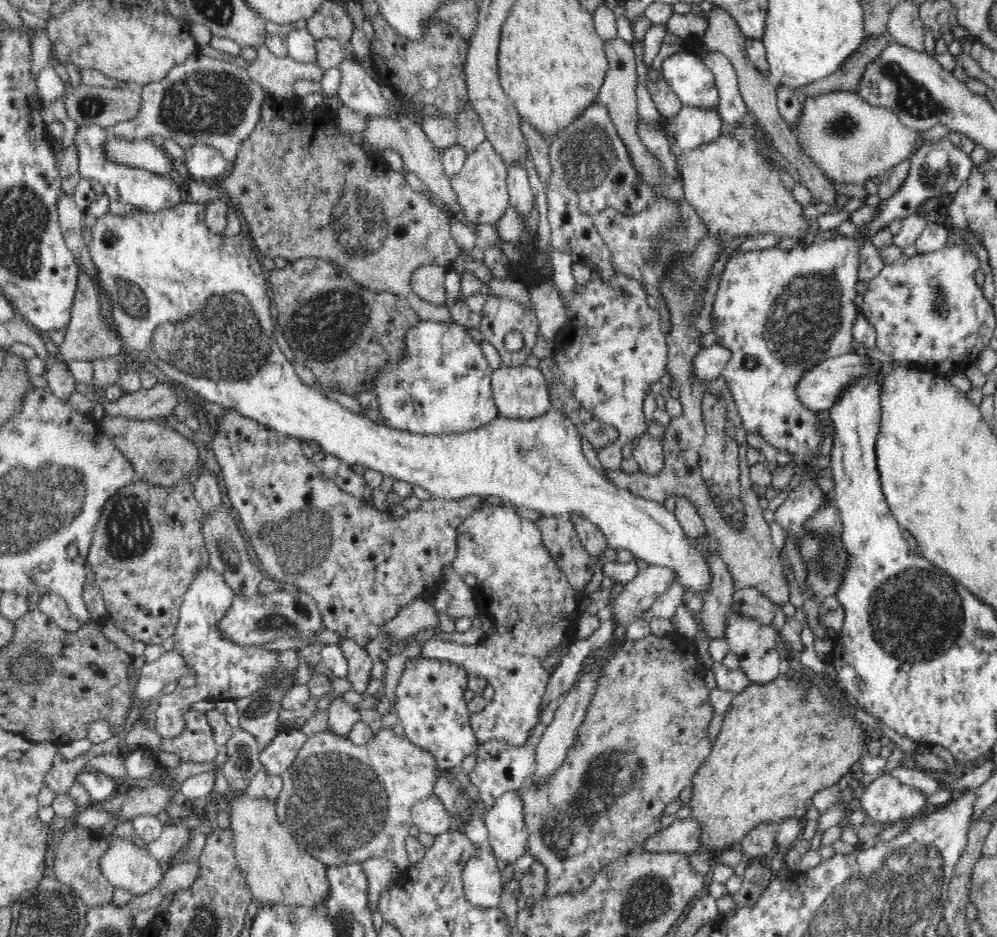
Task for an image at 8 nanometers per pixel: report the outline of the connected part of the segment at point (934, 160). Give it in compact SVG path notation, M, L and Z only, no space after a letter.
M926 141L924 144L909 158L910 168L906 180L902 182L898 192L888 198L881 200L878 204L880 214L877 219L871 223L865 224L865 232L872 238L877 230L882 227L888 227L895 218L905 219L910 215L916 214L918 208L926 200L933 196L940 196L944 193L954 196L957 190L969 179L973 170L974 162L970 155L964 150L960 150L948 142Z

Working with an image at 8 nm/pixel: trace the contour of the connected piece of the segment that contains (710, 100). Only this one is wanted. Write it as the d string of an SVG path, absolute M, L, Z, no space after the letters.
M680 50L661 65L662 76L683 105L718 109L720 95L712 70L701 57Z

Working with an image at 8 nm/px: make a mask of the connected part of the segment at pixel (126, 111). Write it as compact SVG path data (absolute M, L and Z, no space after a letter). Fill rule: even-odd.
M86 85L70 87L64 93L64 106L67 115L77 122L79 126L100 126L104 129L111 129L118 122L132 120L136 118L140 110L139 89L135 86L129 86L126 89L106 89L102 87L90 87Z

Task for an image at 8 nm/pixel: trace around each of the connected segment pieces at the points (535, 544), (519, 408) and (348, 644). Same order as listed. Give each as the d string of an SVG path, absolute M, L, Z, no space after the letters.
M483 505L468 515L457 530L458 545L451 566L474 592L479 592L488 601L488 608L482 608L496 623L496 630L478 646L464 646L458 642L448 643L440 638L428 639L417 658L440 658L455 662L466 669L469 676L484 676L494 689L494 695L482 712L470 714L470 726L475 737L482 743L494 740L511 746L524 746L528 742L530 730L538 722L538 710L547 690L550 671L542 665L546 658L570 642L574 642L574 631L578 621L580 593L574 590L550 555L542 540L537 523L516 513L515 507Z
M523 365L512 369L502 366L499 370L493 370L491 379L493 399L501 417L532 421L552 408L547 380L538 367L530 368Z
M342 637L343 640L338 647L344 651L344 656L348 659L347 679L351 682L351 688L354 688L358 694L364 694L372 676L372 658L357 642Z

